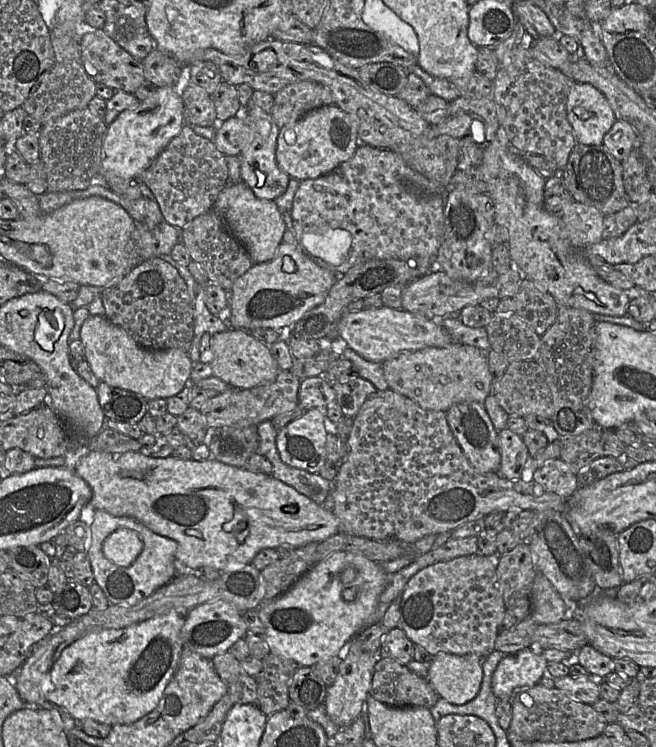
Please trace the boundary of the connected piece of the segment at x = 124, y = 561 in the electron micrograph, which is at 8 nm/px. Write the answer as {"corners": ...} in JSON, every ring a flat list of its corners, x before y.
{"corners":[[128,528,113,531,103,542,104,556,117,566,130,566,139,556,143,543,136,532]]}

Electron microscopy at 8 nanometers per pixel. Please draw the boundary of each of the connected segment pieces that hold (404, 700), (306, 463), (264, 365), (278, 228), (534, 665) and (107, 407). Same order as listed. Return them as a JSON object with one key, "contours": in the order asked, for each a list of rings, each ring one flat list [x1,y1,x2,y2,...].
{"contours":[[[388,657,377,661,369,695,391,707,425,707,428,709,432,708,439,698,427,678,416,675,406,665]],[[311,408,278,431,276,446,284,463,309,473,320,472,327,461,324,419,321,409]],[[229,328,212,335,213,360,210,363,213,376,228,383,233,388,250,389,273,381,279,371,277,361,269,346,254,338,249,331]],[[243,181,229,183,218,195,213,209,225,221,232,235,247,249,255,264,272,260,283,242,286,223,274,200,258,198]],[[536,648,505,654,492,675,493,694,497,699,510,700,516,688,536,685,546,673,547,664]],[[100,382,96,388,100,406,106,418,138,424,148,412,148,401,141,394]]]}

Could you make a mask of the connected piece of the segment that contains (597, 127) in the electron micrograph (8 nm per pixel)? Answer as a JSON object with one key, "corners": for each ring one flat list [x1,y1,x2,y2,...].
{"corners":[[573,83,566,103,567,120,578,144,603,144,605,134,616,121,605,96,589,83]]}

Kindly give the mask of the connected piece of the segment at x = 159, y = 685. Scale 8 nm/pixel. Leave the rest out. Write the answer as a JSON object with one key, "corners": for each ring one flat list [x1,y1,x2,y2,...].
{"corners":[[177,607,165,614,121,629,91,630,67,646,52,666,46,680,46,699,64,708,77,722,92,719,116,725,132,724,158,705,180,662,181,629,191,609]]}

